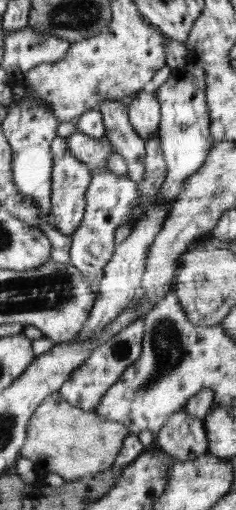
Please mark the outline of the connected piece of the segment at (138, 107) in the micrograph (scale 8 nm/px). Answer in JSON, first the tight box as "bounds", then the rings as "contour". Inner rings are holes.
{"bounds":[127,88,161,141],"contour":[[[144,88],[132,95],[127,114],[134,131],[145,141],[156,136],[161,123],[161,103],[156,91]]]}

